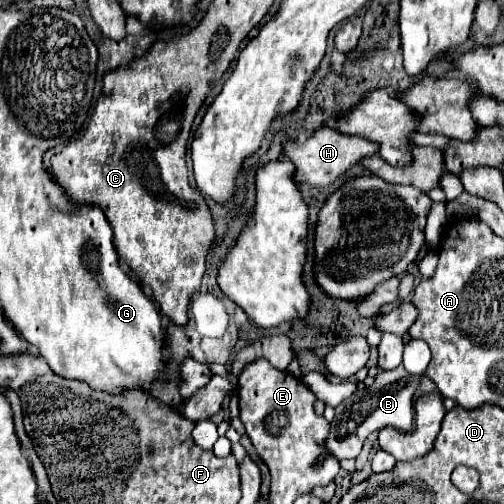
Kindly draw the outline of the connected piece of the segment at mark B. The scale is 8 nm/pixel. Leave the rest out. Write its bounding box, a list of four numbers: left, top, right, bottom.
[326,366,422,458]

